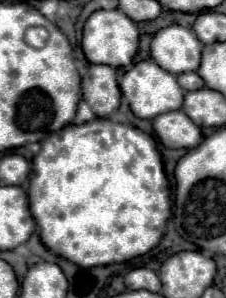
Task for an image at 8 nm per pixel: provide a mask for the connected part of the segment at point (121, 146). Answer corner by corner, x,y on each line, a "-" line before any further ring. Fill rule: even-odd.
95,118
81,126
69,124
41,142
41,152
33,158
29,180
31,214
41,228
41,242
55,254
81,268
127,262
155,248
172,215
171,187
155,148
155,140
135,126

